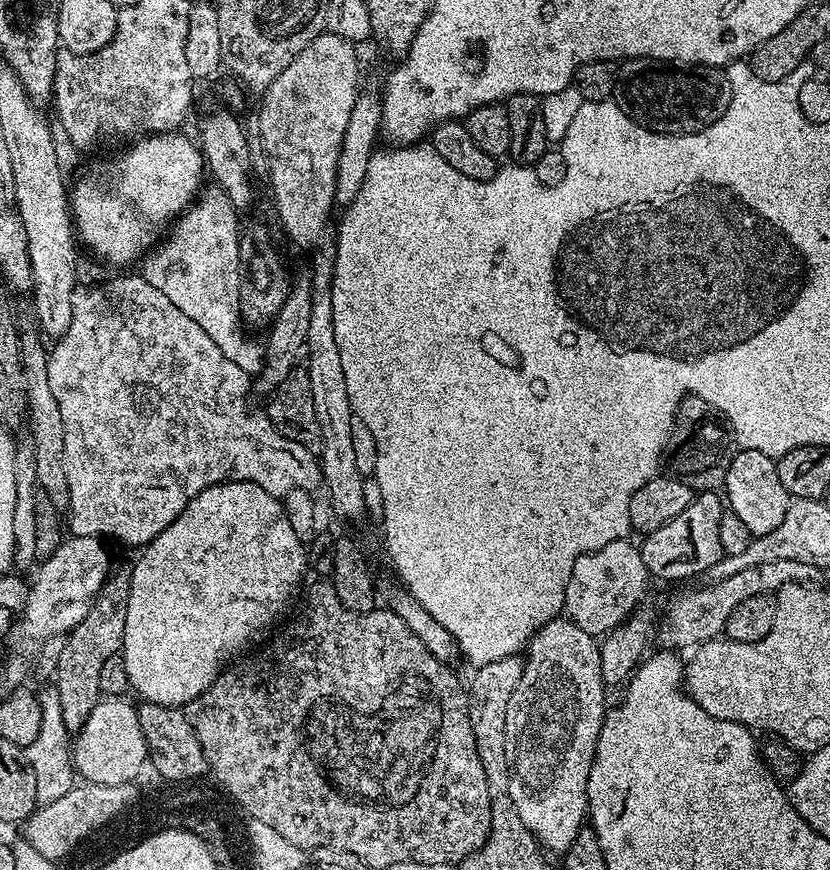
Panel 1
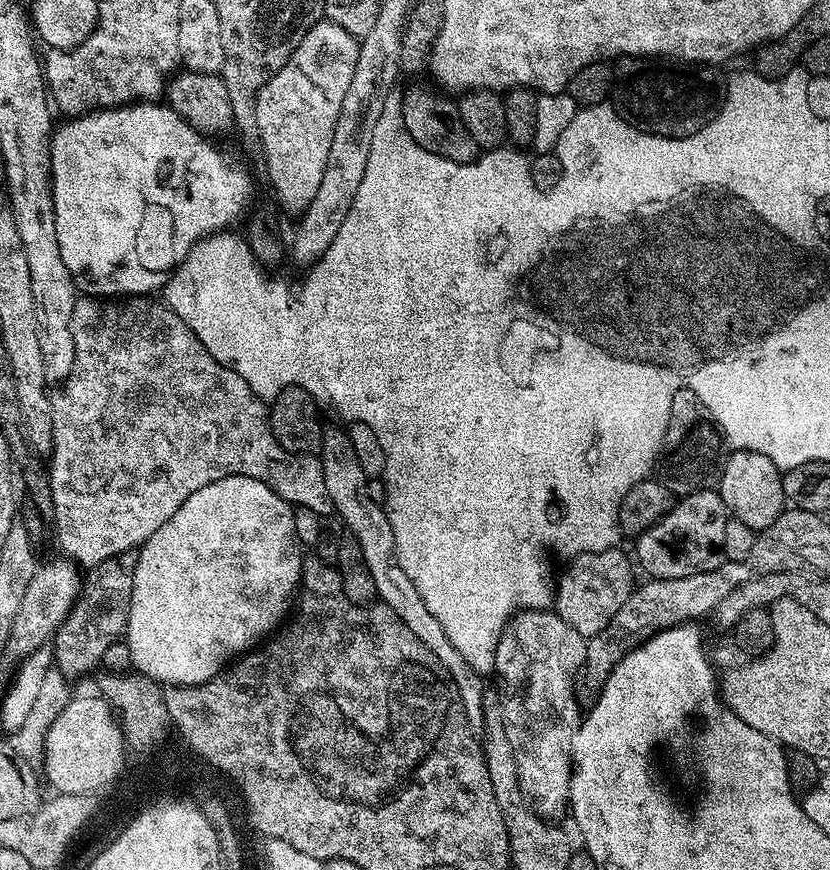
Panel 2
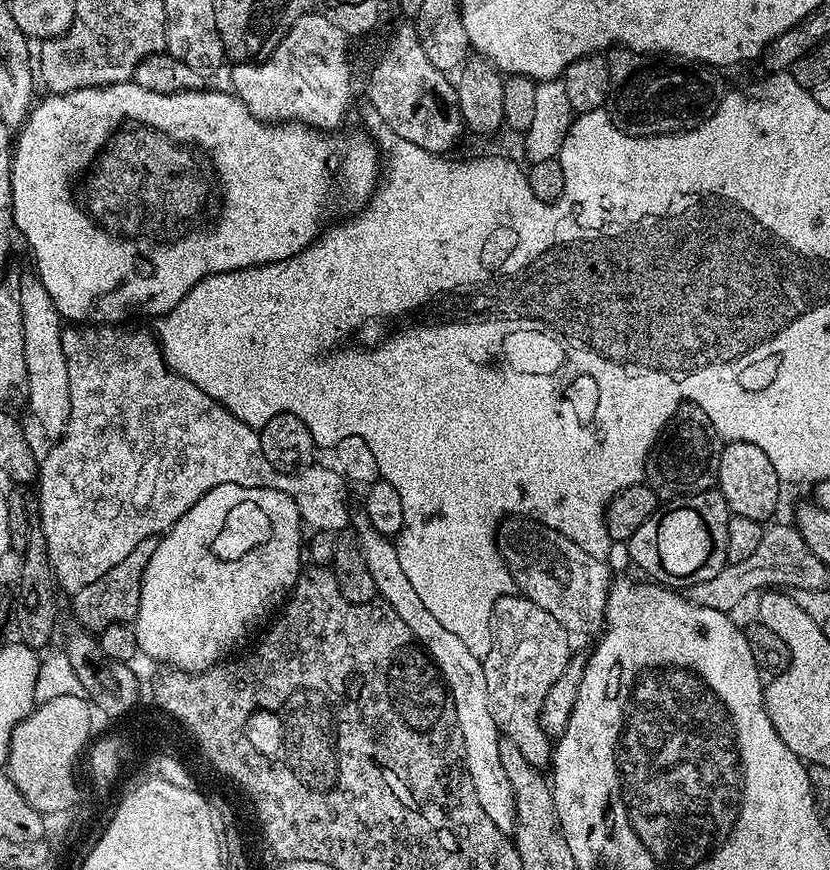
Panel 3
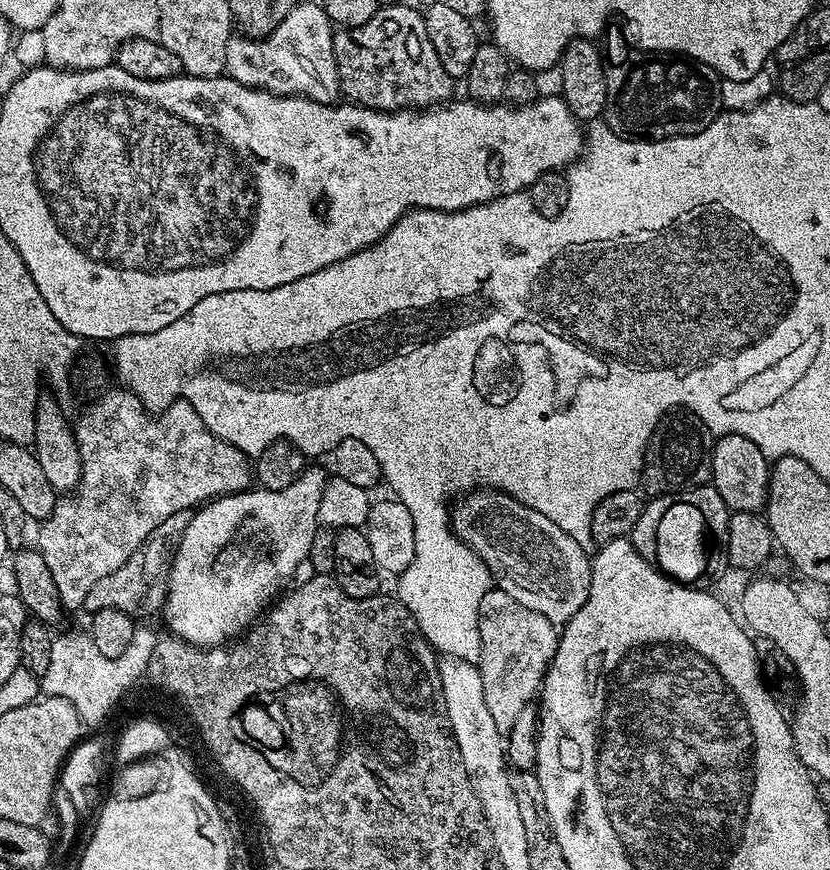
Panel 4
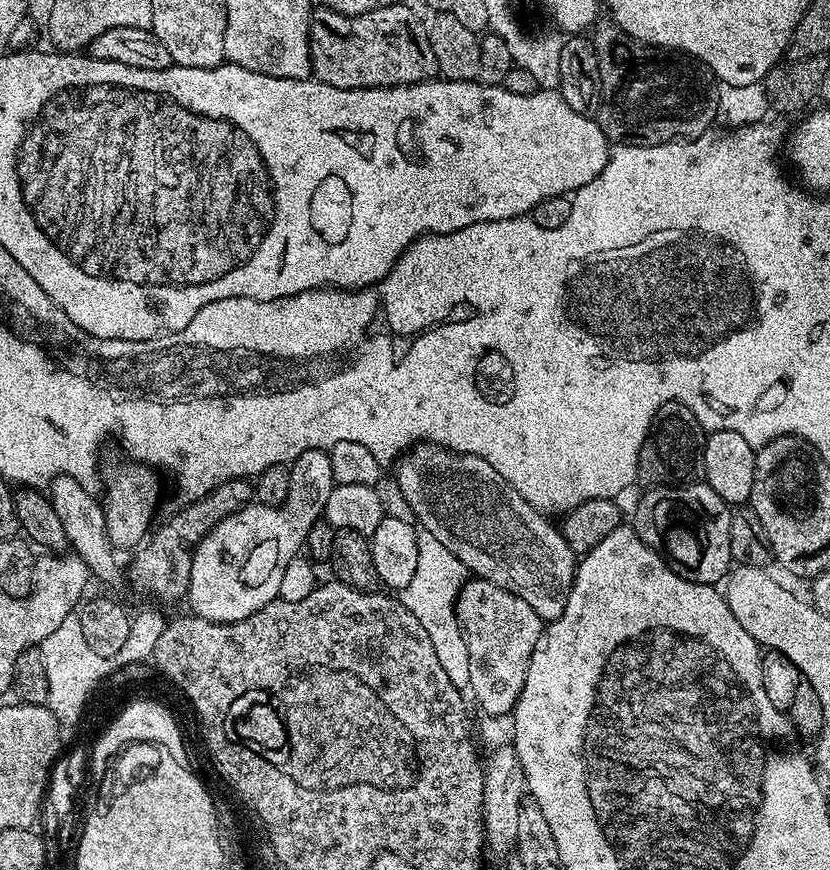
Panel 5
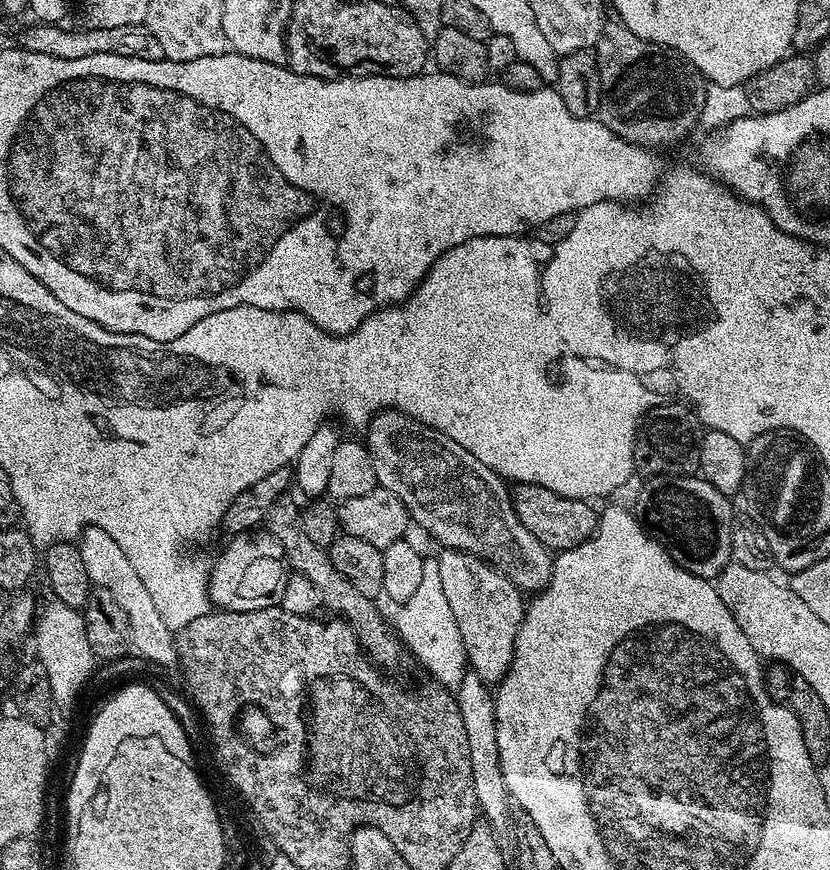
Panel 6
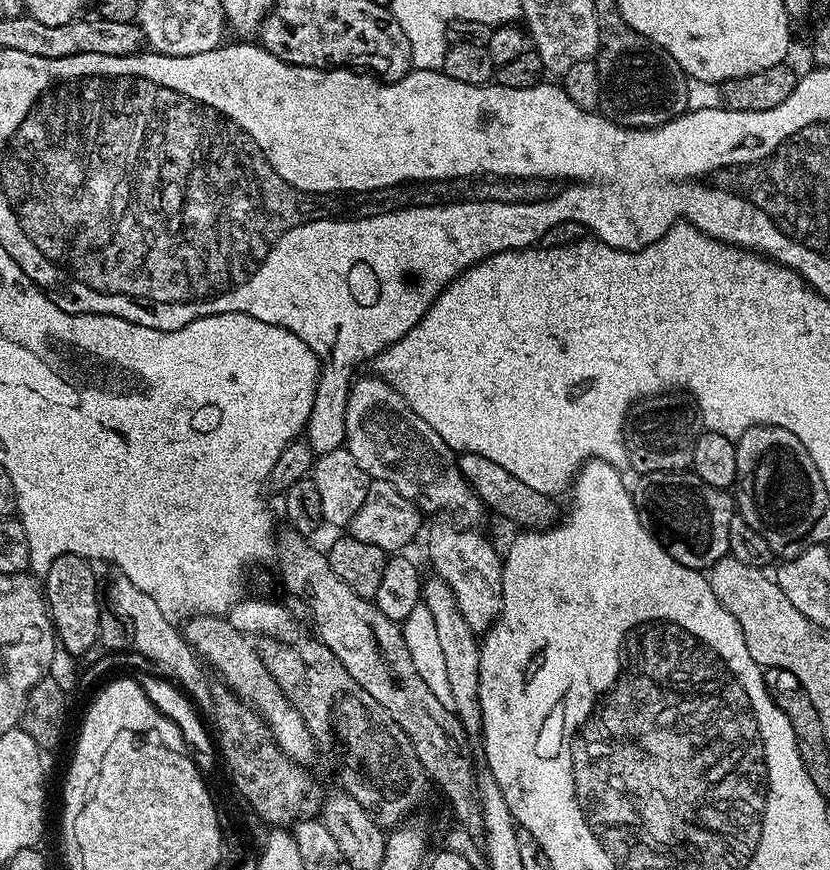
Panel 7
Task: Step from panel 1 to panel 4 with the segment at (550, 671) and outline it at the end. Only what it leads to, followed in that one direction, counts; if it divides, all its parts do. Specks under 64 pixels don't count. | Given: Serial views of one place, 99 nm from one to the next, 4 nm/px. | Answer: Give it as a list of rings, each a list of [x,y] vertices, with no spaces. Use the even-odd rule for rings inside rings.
[[[493,587],[492,591],[487,592],[482,598],[478,667],[482,674],[482,694],[486,694],[486,707],[490,709],[490,715],[494,718],[494,726],[498,726],[500,732],[509,733],[522,708],[537,699],[544,675],[548,673],[548,668],[556,653],[557,639],[557,625],[551,624],[549,620],[542,618],[542,614],[534,610],[526,610],[522,602],[514,602],[514,598],[510,598],[510,594],[506,594],[501,588]]]

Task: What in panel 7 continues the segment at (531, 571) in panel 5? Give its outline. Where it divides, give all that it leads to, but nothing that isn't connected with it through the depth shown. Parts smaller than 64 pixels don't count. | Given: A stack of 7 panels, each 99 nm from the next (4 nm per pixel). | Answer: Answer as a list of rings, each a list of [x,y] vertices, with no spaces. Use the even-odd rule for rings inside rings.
[[[369,374],[355,381],[348,389],[348,401],[346,402],[346,438],[344,444],[348,452],[354,454],[354,462],[366,470],[366,474],[372,480],[385,480],[402,494],[402,498],[412,501],[421,513],[440,512],[436,514],[447,514],[460,522],[467,522],[469,525],[479,525],[480,510],[482,503],[475,490],[468,484],[466,478],[462,475],[457,464],[457,453],[398,394],[396,388],[389,386],[385,380],[380,379],[375,374]]]

